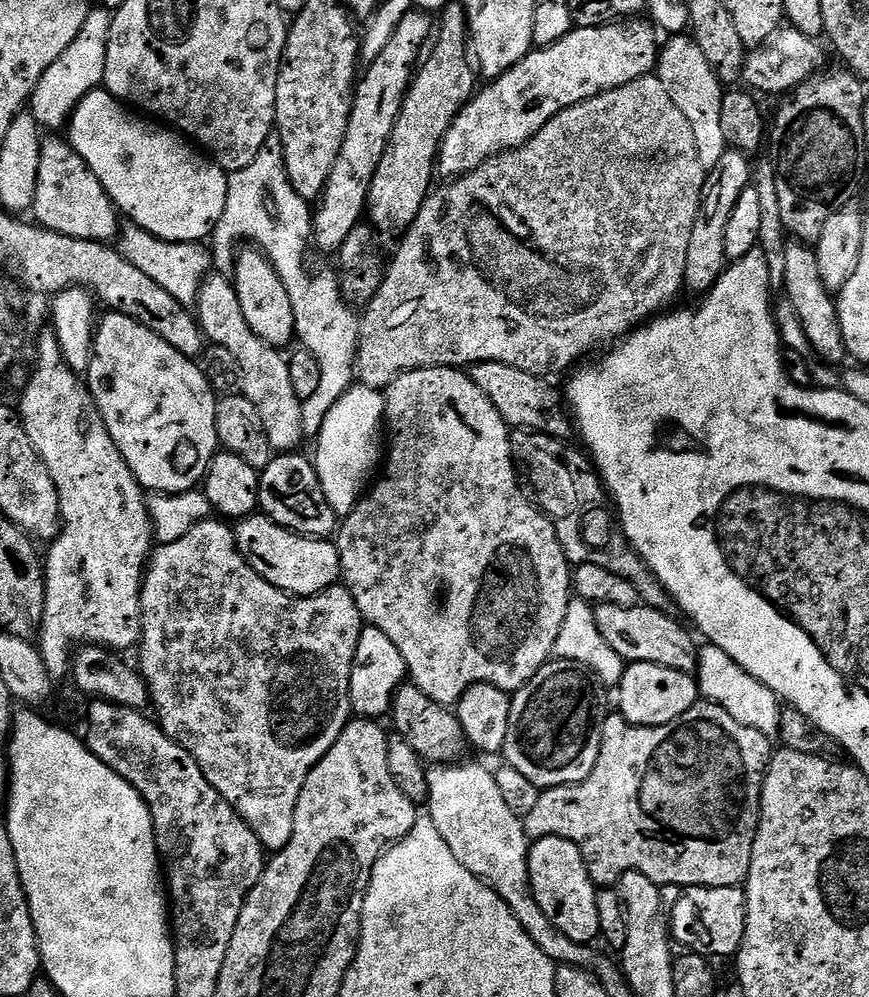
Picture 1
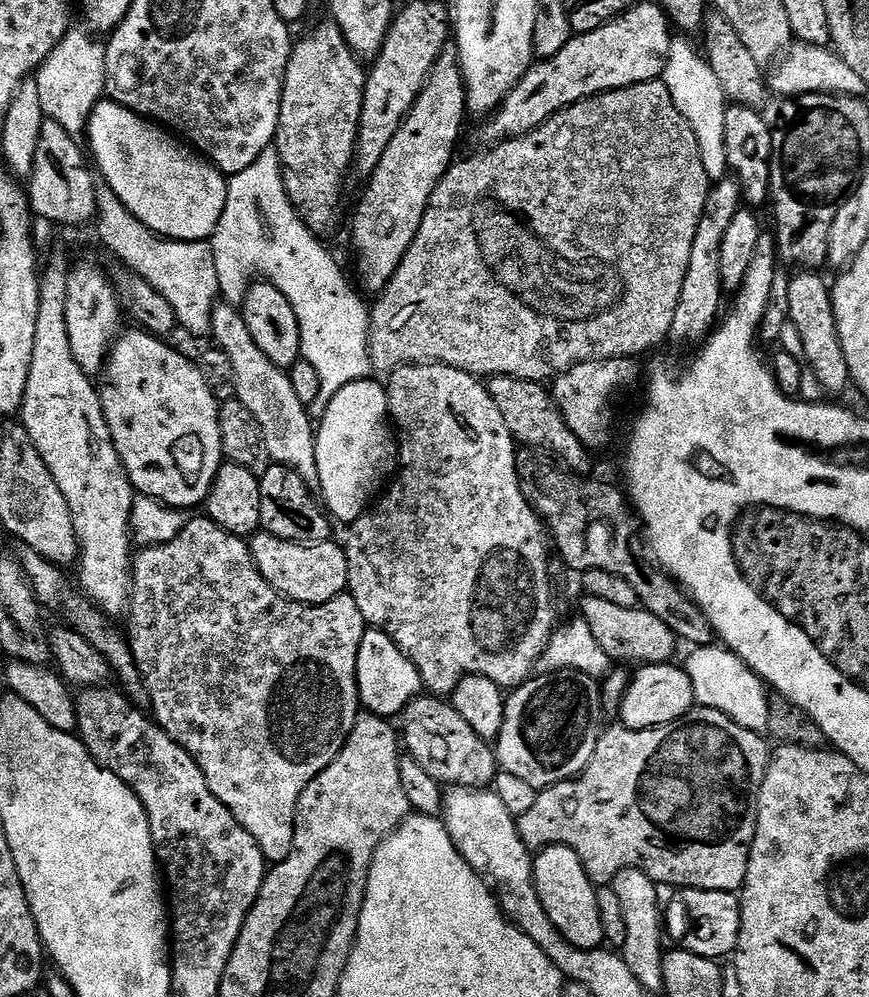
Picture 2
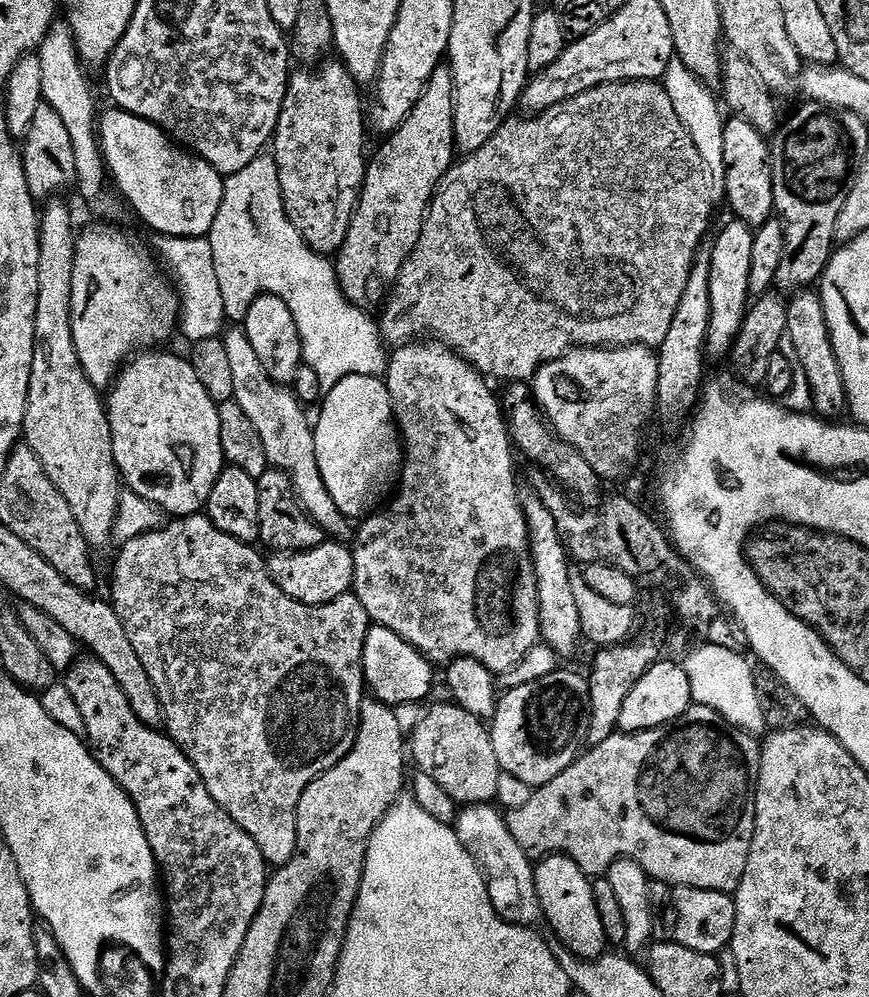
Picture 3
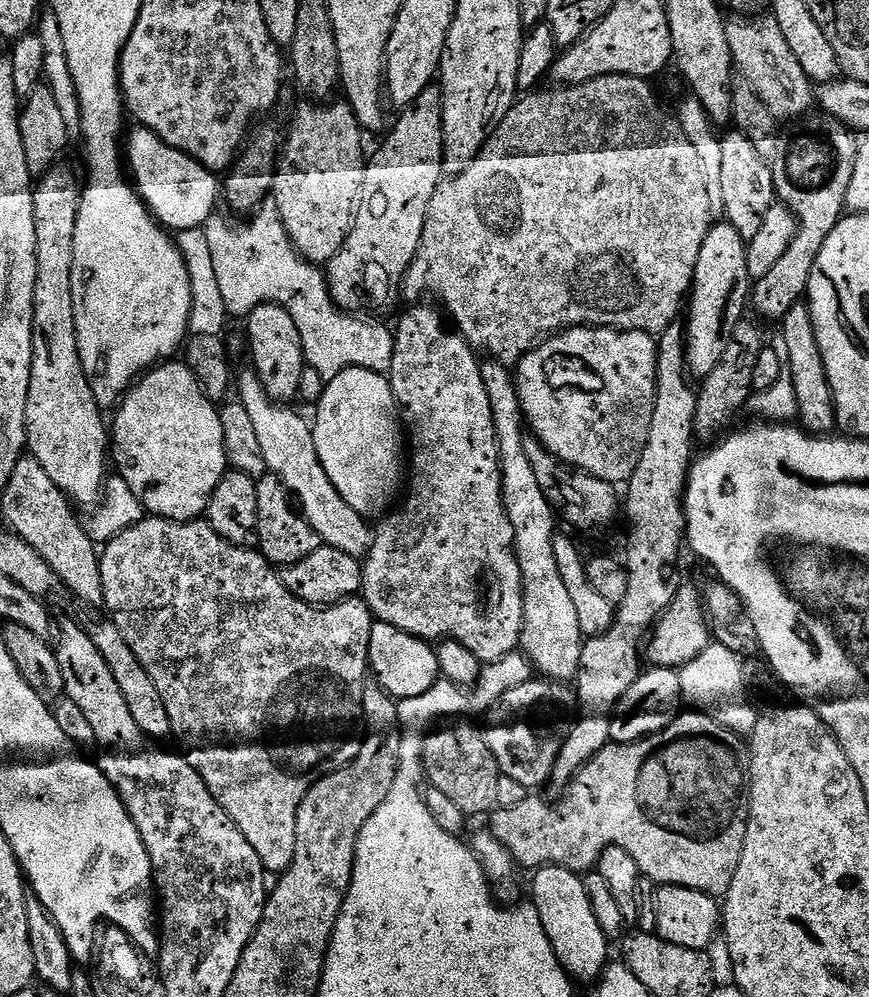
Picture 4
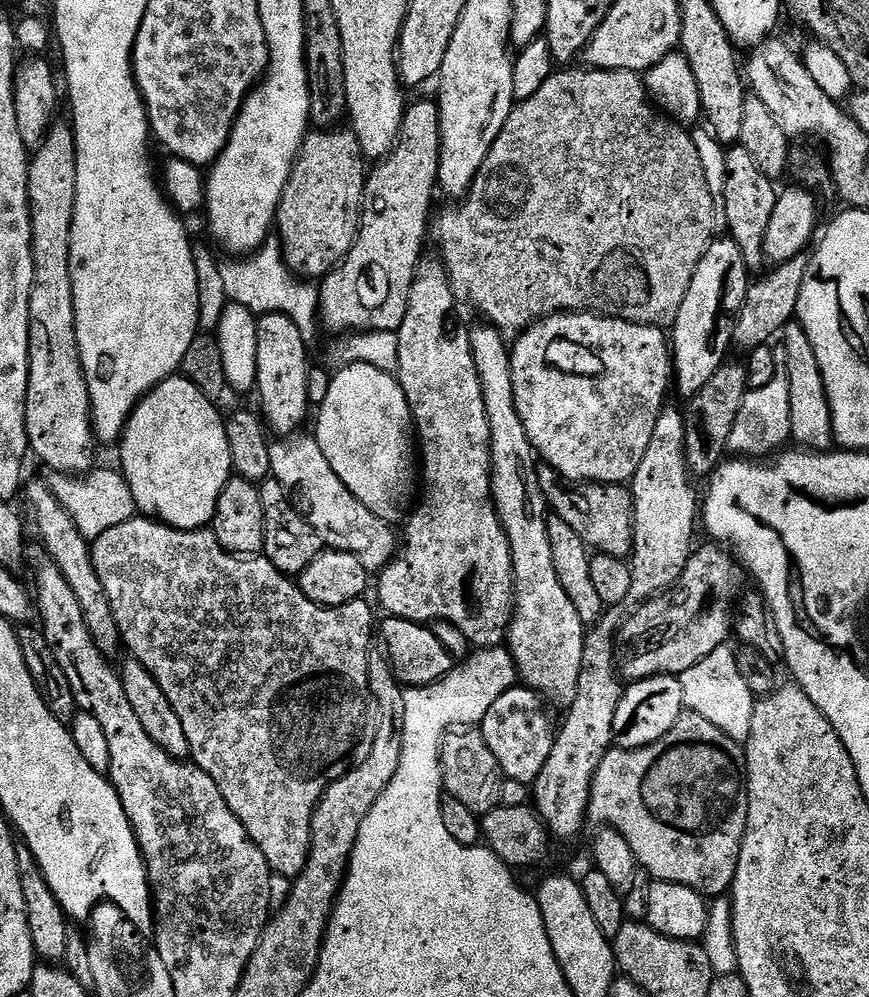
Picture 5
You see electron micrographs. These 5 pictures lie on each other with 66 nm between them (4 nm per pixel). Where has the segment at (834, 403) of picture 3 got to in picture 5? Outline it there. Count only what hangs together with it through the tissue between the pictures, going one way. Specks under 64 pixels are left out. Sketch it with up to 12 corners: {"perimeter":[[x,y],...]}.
{"perimeter":[[786,325],[791,443],[831,449],[832,415],[814,346]]}

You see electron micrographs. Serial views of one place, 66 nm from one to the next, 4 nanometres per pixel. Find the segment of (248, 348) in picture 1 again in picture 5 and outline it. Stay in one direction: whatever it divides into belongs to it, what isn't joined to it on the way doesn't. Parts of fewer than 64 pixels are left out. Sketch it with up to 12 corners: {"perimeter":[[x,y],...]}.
{"perimeter":[[315,435],[270,443],[271,479],[297,488],[329,549],[379,573],[393,525],[334,474]]}

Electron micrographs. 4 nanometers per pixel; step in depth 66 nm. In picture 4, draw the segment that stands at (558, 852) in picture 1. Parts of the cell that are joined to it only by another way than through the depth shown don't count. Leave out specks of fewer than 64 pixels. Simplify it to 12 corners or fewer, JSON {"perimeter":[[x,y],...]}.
{"perimeter":[[535,869],[530,900],[569,977],[595,981],[610,941],[581,873]]}

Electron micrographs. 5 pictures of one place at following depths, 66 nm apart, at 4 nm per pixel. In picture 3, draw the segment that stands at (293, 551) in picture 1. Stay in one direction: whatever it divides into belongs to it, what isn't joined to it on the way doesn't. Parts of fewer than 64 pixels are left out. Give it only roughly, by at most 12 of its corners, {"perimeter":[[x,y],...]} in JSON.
{"perimeter":[[344,542],[271,553],[268,570],[287,596],[329,604],[353,591]]}

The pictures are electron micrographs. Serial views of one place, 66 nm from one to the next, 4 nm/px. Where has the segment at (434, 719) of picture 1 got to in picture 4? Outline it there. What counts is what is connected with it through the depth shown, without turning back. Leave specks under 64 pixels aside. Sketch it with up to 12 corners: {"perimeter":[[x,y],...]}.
{"perimeter":[[460,722],[424,741],[424,770],[465,817],[500,807],[498,762]]}

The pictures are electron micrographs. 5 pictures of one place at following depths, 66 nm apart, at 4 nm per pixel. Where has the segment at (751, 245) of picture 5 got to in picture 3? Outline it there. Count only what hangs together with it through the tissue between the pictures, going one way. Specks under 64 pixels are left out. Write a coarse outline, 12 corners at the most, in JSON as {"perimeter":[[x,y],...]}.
{"perimeter":[[724,121],[722,192],[754,230],[776,212],[769,137]]}

